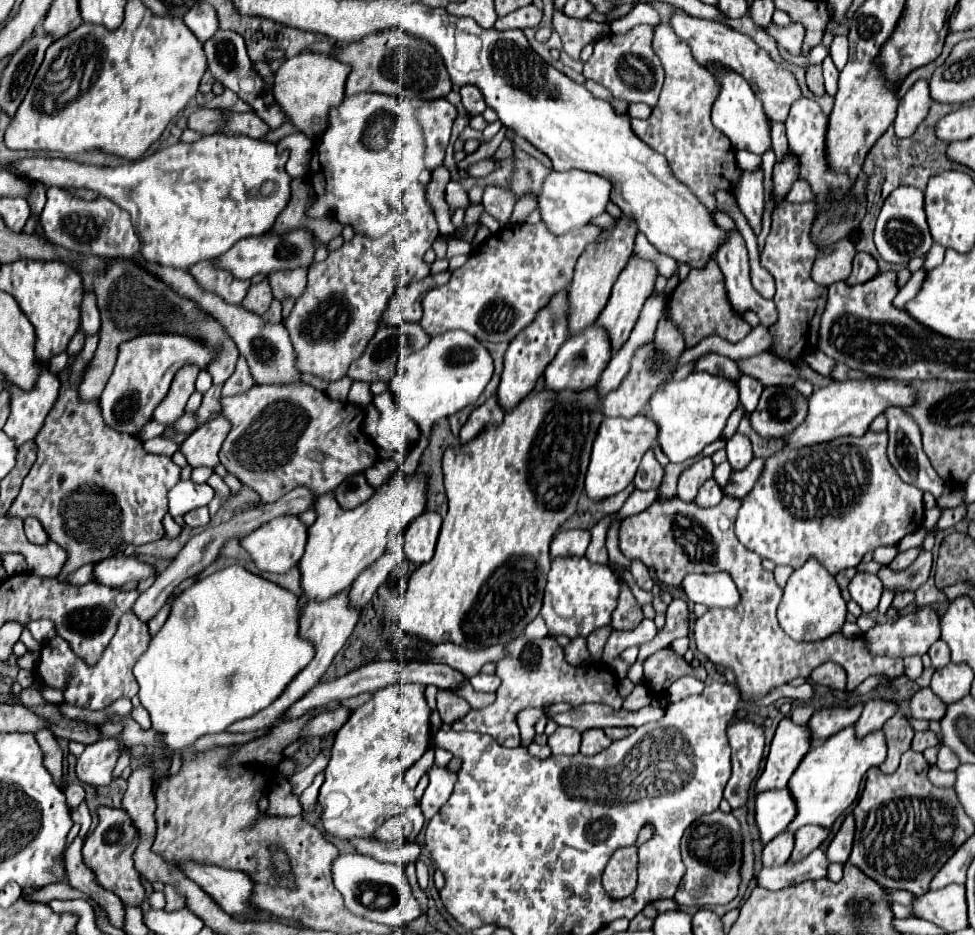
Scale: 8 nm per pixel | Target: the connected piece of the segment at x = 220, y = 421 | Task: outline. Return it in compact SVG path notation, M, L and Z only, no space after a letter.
M217 416L209 422L205 422L199 430L195 430L191 436L187 436L187 440L181 444L181 452L187 458L189 466L199 468L199 466L207 466L211 470L215 470L215 466L219 464L219 448L223 444L223 440L227 438L231 430L231 422L227 422L225 416Z

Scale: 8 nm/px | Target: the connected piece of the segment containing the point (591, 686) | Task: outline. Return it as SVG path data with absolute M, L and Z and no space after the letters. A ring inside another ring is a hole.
M519 636L505 646L505 656L495 662L495 674L499 668L499 696L497 700L481 710L471 710L465 718L451 724L453 730L463 732L479 732L489 734L497 744L507 748L517 748L521 744L519 728L515 716L523 708L543 708L553 702L569 702L573 706L581 706L583 702L607 704L611 708L621 708L623 698L617 692L617 678L609 668L595 670L585 666L571 666L563 658L563 648L551 638L529 640L527 636Z

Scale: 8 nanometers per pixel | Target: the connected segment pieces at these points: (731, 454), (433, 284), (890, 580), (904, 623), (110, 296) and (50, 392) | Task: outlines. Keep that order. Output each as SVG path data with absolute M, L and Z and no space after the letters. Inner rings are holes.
M739 432L727 442L725 450L727 450L727 460L729 460L733 470L741 470L743 466L747 466L753 460L751 442L749 442L747 436L743 436Z
M441 272L441 274L429 274L423 280L411 282L403 288L397 288L391 300L387 302L387 308L381 318L381 326L401 326L403 322L419 322L421 320L421 300L425 292L431 288L439 288L449 282L451 272Z
M921 550L921 554L917 556L917 560L907 570L893 572L891 568L881 566L879 572L877 572L877 576L879 576L879 580L883 582L885 588L891 588L891 590L895 590L895 588L917 590L921 584L927 582L929 572L931 572L931 552Z
M929 606L901 616L893 624L879 624L865 634L867 648L873 654L887 654L889 658L923 656L931 648L931 642L939 638L939 614Z
M71 254L71 258L79 258L79 262L83 262L83 266L77 266L77 270L83 276L83 284L87 284L89 290L97 294L97 304L101 310L101 340L91 360L91 366L83 378L83 384L79 388L83 400L99 400L99 394L103 392L103 386L107 384L107 378L111 376L111 370L115 366L119 344L135 336L151 334L151 332L185 334L185 336L199 338L211 346L219 346L221 348L219 356L215 358L213 366L207 370L213 376L213 384L227 382L227 378L235 370L239 352L235 350L235 344L231 344L231 338L227 338L223 330L219 330L219 324L213 318L207 318L207 314L203 314L195 304L187 302L185 298L171 294L171 290L167 290L167 286L163 286L161 282L155 282L151 274L143 274L143 270L135 270L135 266L127 266L123 258L115 258L115 266L111 266L111 270L103 274L103 278L91 278L91 274L87 274L87 268L89 270L91 266L103 268L105 258L83 256L83 254Z
M43 370L31 394L15 390L15 386L9 382L7 390L11 390L11 416L3 426L3 432L15 440L15 448L19 448L27 440L33 440L39 432L39 426L43 426L43 418L49 414L59 394L59 378Z

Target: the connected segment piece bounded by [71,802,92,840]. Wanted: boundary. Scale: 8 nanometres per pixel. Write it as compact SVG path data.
M82 802L74 811L71 812L71 818L74 823L79 823L81 826L78 836L85 839L91 825L91 814L85 802Z

